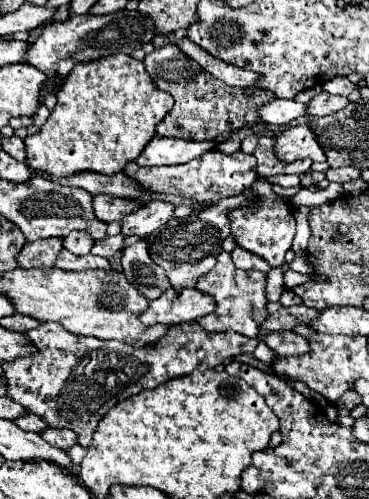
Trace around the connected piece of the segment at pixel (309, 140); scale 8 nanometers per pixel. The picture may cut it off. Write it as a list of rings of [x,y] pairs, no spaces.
[[[293,126],[283,130],[275,142],[275,156],[283,162],[295,162],[301,158],[309,158],[313,162],[327,160],[311,126]]]

